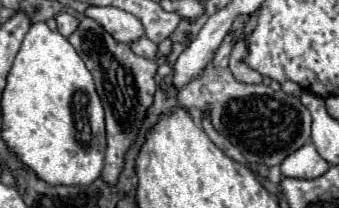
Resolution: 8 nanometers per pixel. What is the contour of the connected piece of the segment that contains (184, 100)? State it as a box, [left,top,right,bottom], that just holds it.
[178,35,310,167]

